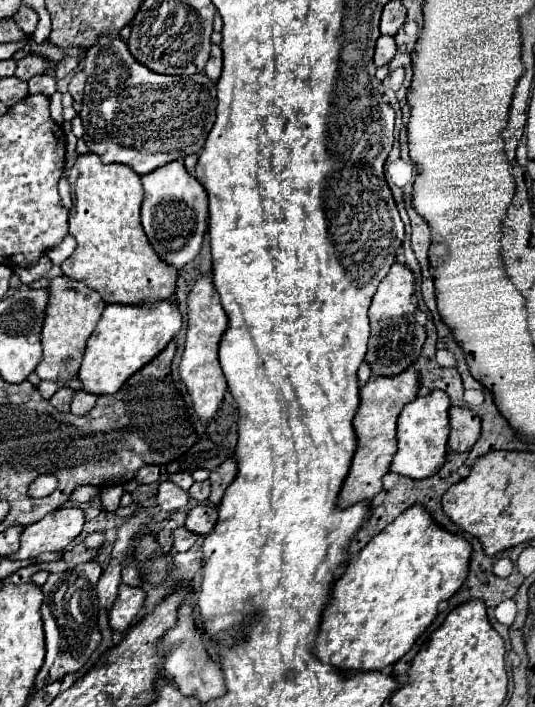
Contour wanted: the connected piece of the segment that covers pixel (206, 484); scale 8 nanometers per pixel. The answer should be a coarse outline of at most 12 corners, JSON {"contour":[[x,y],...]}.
{"contour":[[210,481],[194,483],[190,497],[206,503],[210,497]]}

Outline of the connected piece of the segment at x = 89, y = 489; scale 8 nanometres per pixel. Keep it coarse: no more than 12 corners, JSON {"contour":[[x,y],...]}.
{"contour":[[91,485],[78,487],[70,500],[90,502],[100,489]]}

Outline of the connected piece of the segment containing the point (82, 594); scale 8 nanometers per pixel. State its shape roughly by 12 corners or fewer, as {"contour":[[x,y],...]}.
{"contour":[[82,563],[42,585],[46,659],[34,691],[80,671],[102,641]]}

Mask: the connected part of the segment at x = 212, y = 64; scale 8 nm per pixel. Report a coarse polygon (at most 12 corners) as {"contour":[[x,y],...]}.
{"contour":[[212,45],[204,73],[218,81],[222,73],[222,49]]}

